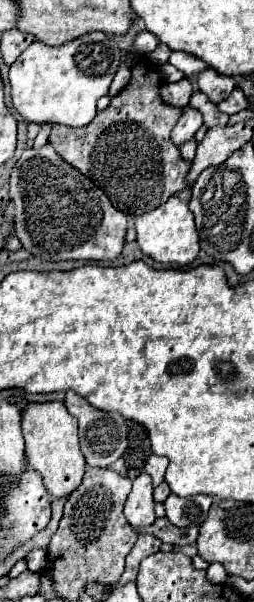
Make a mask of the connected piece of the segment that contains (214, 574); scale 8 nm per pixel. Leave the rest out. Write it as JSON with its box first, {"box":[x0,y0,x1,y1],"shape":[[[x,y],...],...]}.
{"box":[207,564,229,584],"shape":[[[211,564],[209,568],[207,568],[207,578],[211,580],[211,582],[217,582],[217,584],[225,584],[227,582],[227,578],[229,578],[229,574],[227,574],[227,570],[223,568],[223,564]]]}

